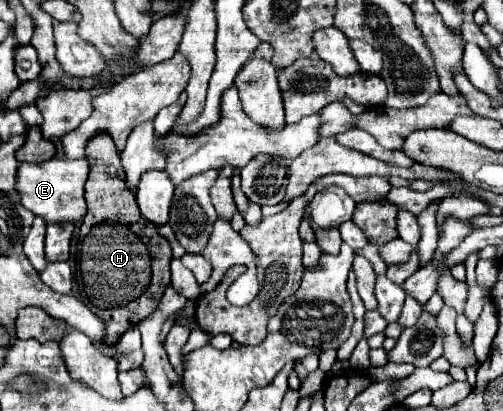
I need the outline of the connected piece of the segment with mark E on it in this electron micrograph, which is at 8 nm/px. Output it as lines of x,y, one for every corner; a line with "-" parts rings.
50,159
42,165
26,165
20,163
18,167
18,191
22,195
22,205
50,221
72,221
78,223
86,215
86,201
84,201
84,183
88,179
90,165
86,159

